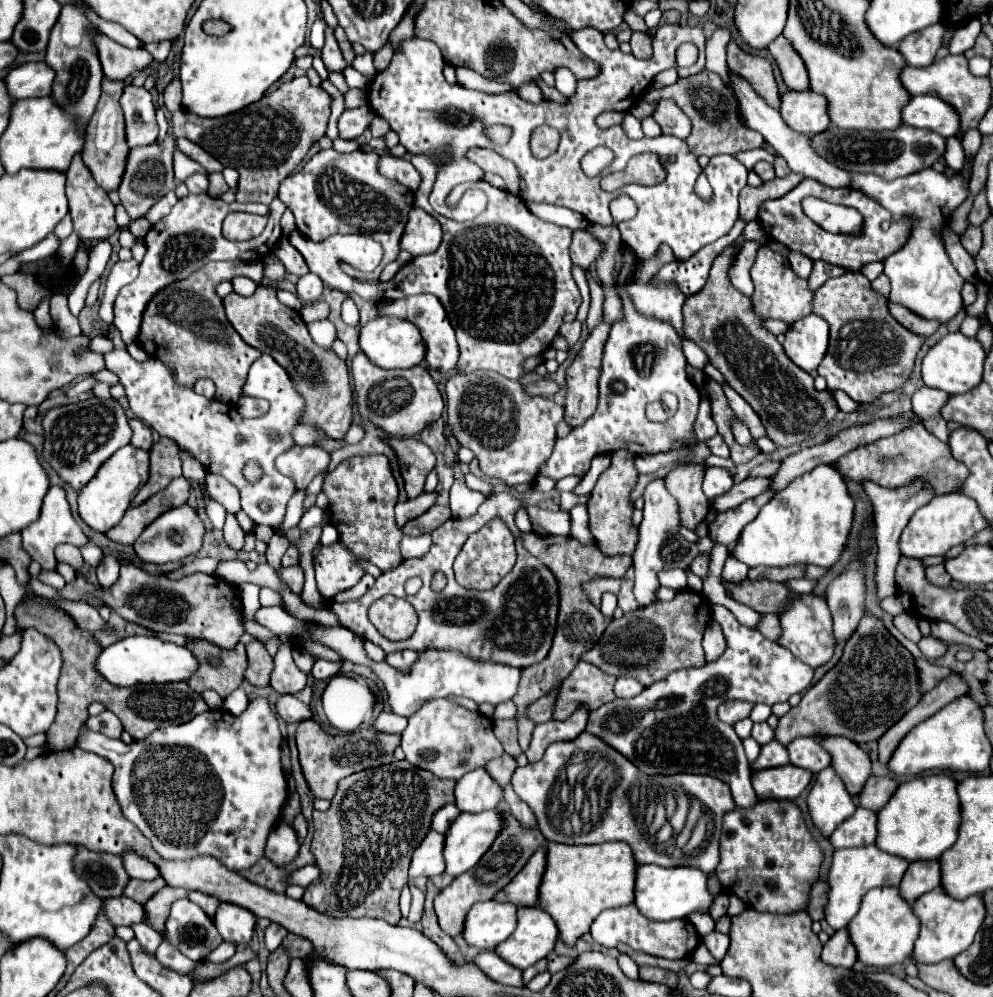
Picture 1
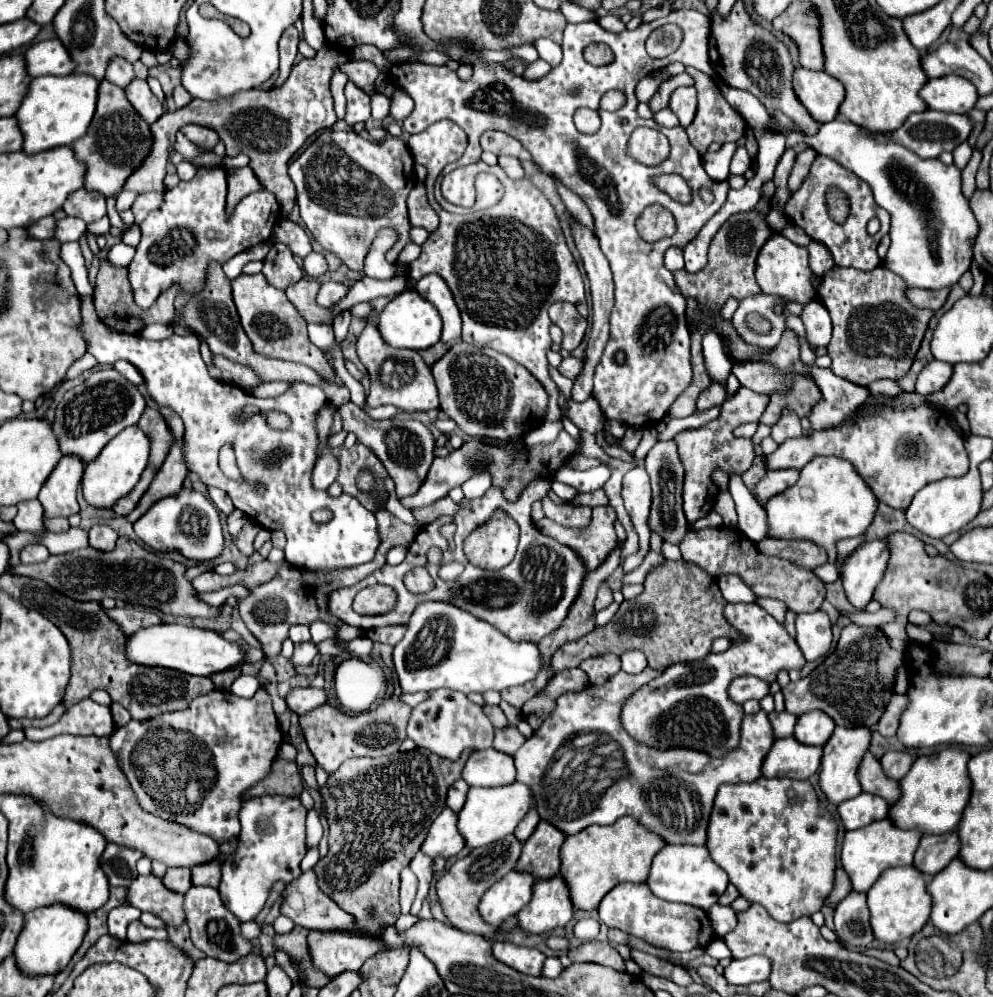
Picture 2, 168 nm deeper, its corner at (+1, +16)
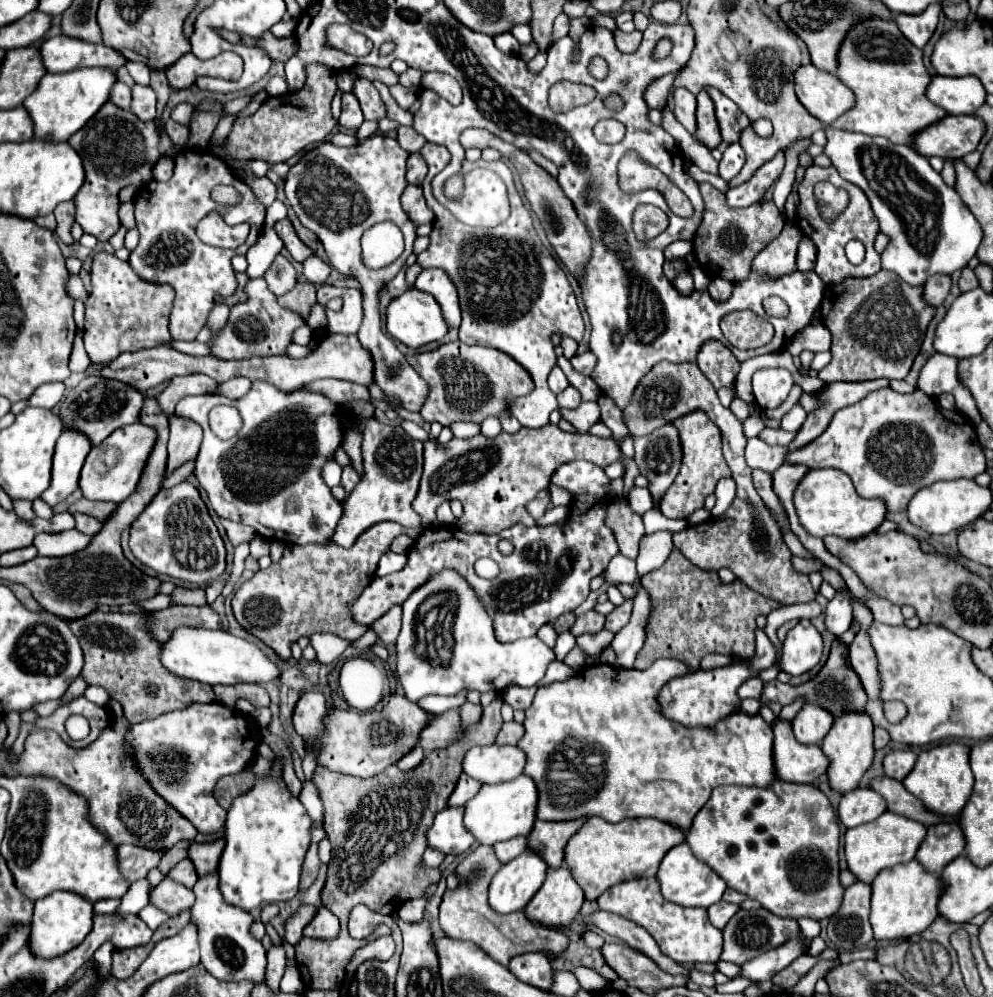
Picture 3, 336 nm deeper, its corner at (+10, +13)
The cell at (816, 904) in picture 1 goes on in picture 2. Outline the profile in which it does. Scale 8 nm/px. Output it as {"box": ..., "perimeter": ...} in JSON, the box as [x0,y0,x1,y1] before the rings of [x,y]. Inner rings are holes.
{"box":[826,866,852,906],"perimeter":[[[838,866],[838,870],[836,870],[836,884],[834,884],[834,890],[832,890],[830,898],[826,900],[826,904],[828,904],[828,906],[836,906],[850,890],[852,890],[852,884],[850,884],[848,874],[846,874],[844,868]]]}

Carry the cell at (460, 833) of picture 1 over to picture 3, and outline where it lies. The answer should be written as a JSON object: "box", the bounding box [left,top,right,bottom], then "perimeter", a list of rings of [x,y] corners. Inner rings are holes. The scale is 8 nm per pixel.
{"box":[465,775,537,845],"perimeter":[[[519,775],[513,781],[483,785],[481,791],[465,803],[465,829],[473,833],[479,845],[495,845],[499,841],[513,839],[517,835],[529,835],[535,823],[535,807],[537,807],[537,787],[531,777]]]}

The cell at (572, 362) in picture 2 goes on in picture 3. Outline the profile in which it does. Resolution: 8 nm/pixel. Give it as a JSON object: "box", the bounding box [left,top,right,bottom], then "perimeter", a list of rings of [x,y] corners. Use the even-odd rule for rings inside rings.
{"box":[569,351,595,375],"perimeter":[[[587,351],[583,355],[575,355],[569,361],[571,361],[573,369],[579,371],[579,373],[583,373],[583,375],[589,375],[593,371],[593,367],[595,367],[595,355],[591,355],[591,351]]]}

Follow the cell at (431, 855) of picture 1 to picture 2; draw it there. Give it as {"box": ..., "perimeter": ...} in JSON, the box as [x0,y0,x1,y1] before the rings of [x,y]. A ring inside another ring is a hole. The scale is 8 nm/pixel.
{"box":[422,808,464,858],"perimeter":[[[444,808],[434,820],[426,842],[422,844],[422,852],[426,852],[432,858],[450,858],[456,856],[462,848],[464,840],[458,832],[458,814],[450,812],[450,808]]]}

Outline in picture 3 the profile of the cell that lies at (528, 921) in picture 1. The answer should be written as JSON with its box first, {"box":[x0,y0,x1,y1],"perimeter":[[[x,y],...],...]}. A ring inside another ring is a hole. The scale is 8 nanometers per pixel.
{"box":[523,867,583,925],"perimeter":[[[567,867],[549,869],[541,891],[523,909],[527,919],[539,925],[569,925],[579,915],[583,891],[573,881]]]}

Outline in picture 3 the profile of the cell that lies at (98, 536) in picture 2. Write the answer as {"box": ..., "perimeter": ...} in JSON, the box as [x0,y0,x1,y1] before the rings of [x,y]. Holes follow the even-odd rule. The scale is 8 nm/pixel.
{"box":[73,513,101,535],"perimeter":[[[75,513],[73,515],[75,517],[75,521],[77,521],[77,531],[81,531],[81,533],[85,533],[85,535],[97,535],[97,531],[101,531],[101,523],[97,521],[97,519],[93,519],[93,517],[89,517],[89,515],[83,515],[83,513]]]}

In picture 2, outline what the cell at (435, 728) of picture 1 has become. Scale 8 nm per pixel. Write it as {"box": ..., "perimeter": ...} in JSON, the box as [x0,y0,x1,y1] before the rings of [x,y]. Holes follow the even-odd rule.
{"box":[408,688,494,760],"perimeter":[[[440,688],[432,692],[430,700],[418,704],[412,710],[408,722],[408,738],[412,738],[420,748],[426,748],[442,758],[458,760],[464,748],[476,748],[476,750],[490,748],[494,738],[494,726],[490,724],[490,720],[486,720],[482,706],[470,702],[466,694]]]}

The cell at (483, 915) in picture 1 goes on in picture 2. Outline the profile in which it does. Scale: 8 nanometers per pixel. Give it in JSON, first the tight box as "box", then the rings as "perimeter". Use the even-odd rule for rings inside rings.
{"box":[480,872,536,926],"perimeter":[[[508,872],[480,900],[480,914],[488,924],[498,926],[508,916],[518,914],[532,898],[536,878],[528,872]]]}

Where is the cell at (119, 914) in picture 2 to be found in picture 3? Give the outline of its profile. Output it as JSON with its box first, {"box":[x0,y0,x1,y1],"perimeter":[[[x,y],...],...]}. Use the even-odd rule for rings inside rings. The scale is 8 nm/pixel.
{"box":[93,899,119,915],"perimeter":[[[103,899],[103,901],[99,901],[99,903],[93,905],[93,911],[97,915],[107,915],[107,913],[113,913],[117,909],[117,905],[119,905],[117,899]]]}

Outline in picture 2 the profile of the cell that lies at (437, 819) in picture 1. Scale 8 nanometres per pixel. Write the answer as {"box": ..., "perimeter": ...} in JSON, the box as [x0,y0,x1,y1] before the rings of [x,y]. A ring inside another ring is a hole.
{"box":[448,778,468,812],"perimeter":[[[460,778],[460,780],[456,780],[452,786],[450,786],[450,790],[448,790],[448,806],[454,810],[454,812],[460,812],[462,810],[462,806],[464,806],[464,802],[466,802],[466,792],[468,792],[468,784]]]}

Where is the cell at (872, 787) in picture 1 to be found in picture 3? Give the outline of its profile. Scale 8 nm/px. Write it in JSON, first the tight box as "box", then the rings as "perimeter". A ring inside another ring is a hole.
{"box":[883,751,917,781],"perimeter":[[[891,751],[883,759],[883,773],[891,779],[903,781],[915,765],[917,755],[913,751]]]}

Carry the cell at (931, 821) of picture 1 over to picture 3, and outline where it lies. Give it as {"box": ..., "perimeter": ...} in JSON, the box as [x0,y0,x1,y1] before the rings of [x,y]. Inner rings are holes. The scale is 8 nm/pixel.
{"box":[903,743,973,817],"perimeter":[[[945,743],[929,751],[921,751],[915,767],[903,779],[903,787],[911,795],[917,795],[921,803],[925,803],[925,807],[929,807],[935,815],[957,817],[973,791],[973,773],[969,767],[969,747],[965,747],[963,743]]]}

